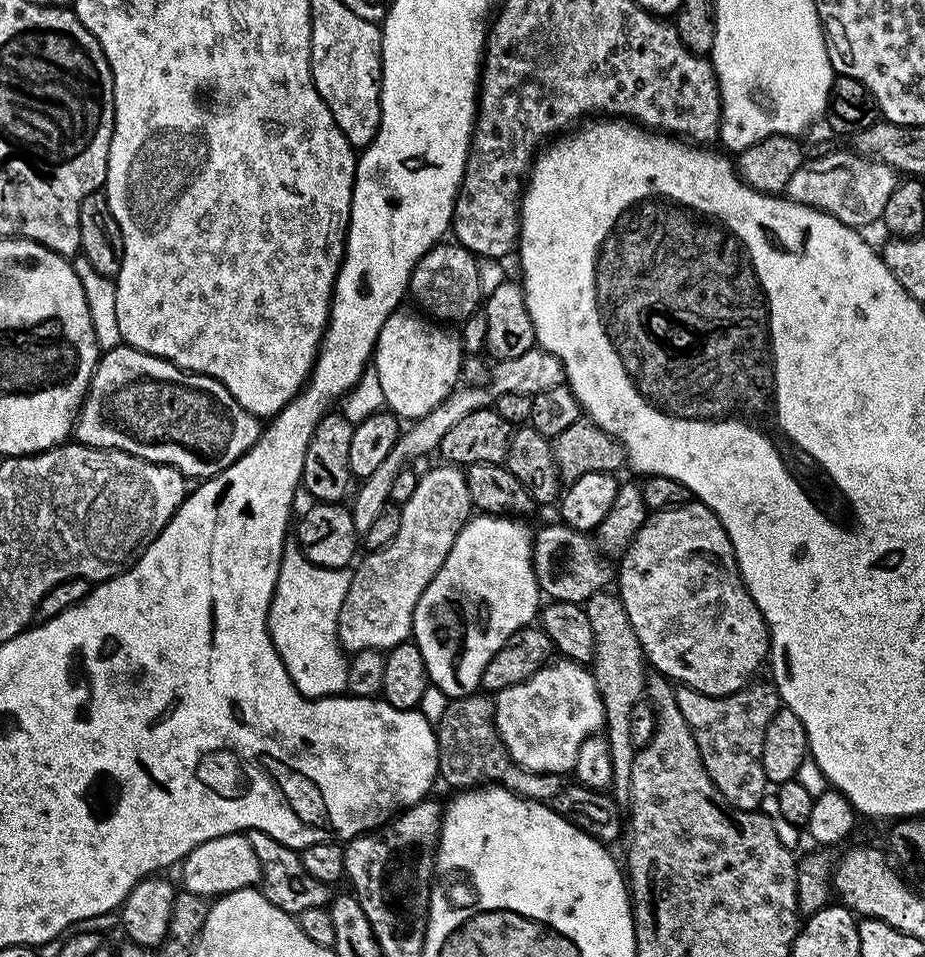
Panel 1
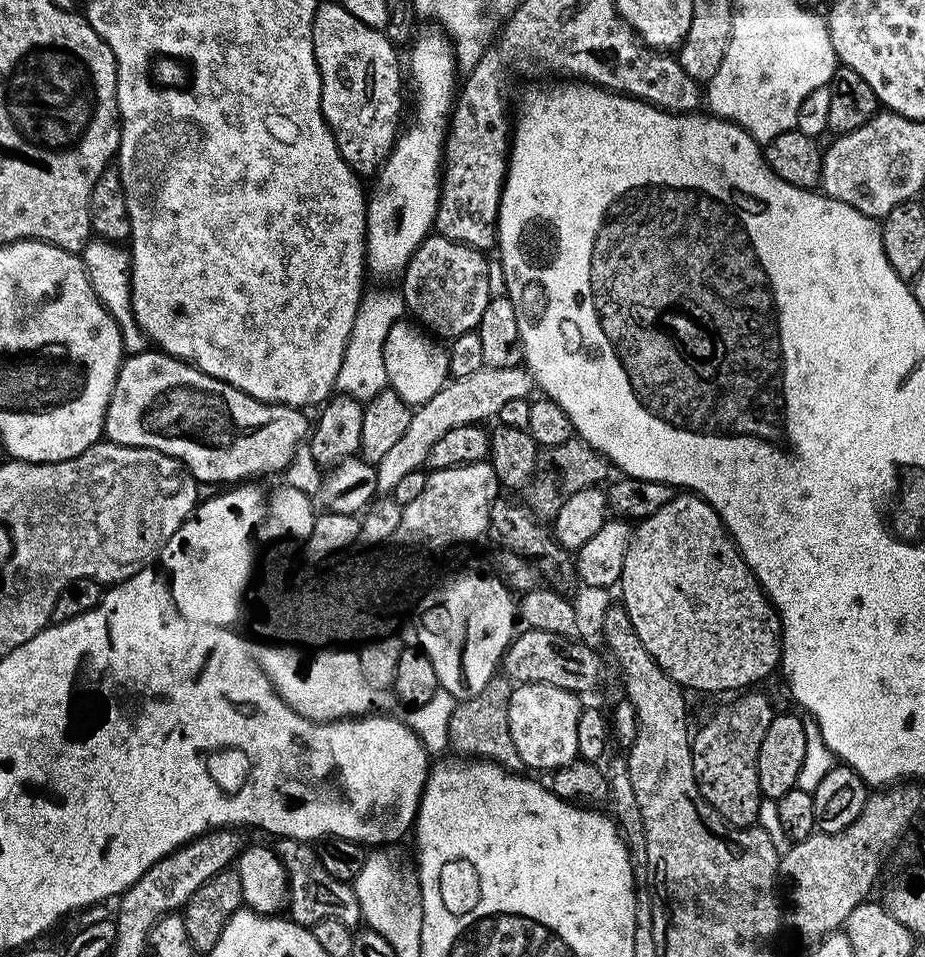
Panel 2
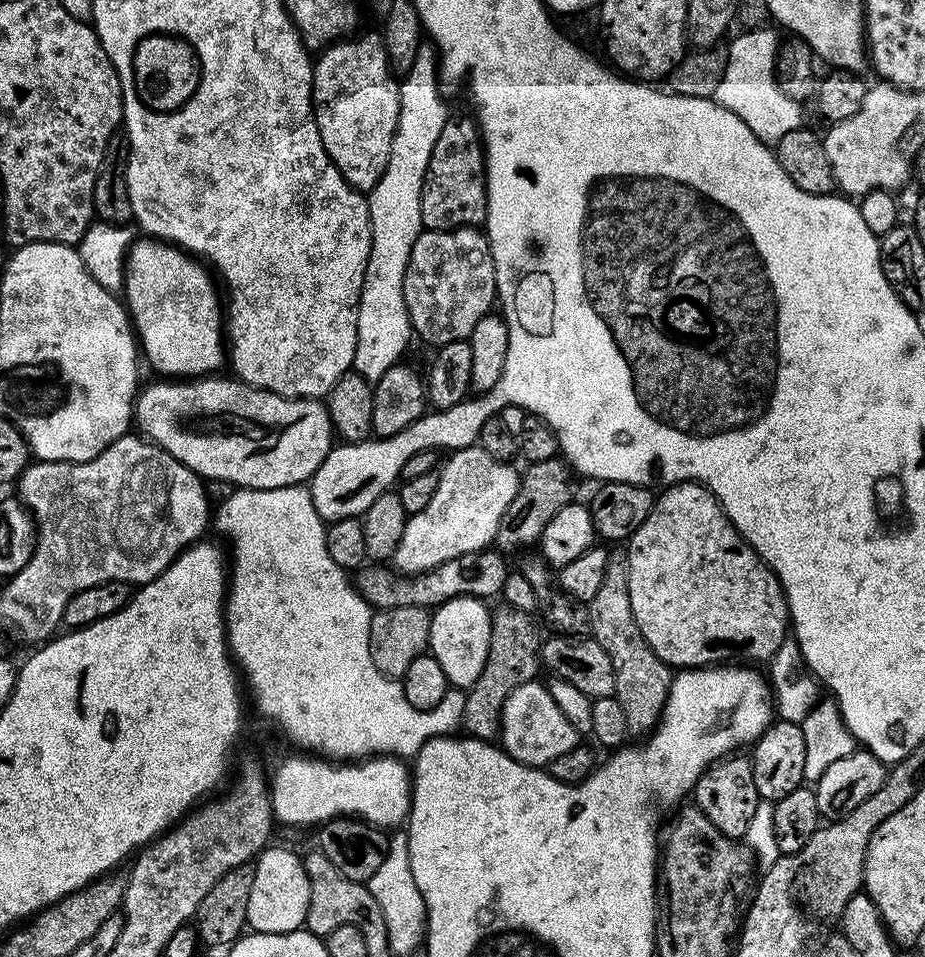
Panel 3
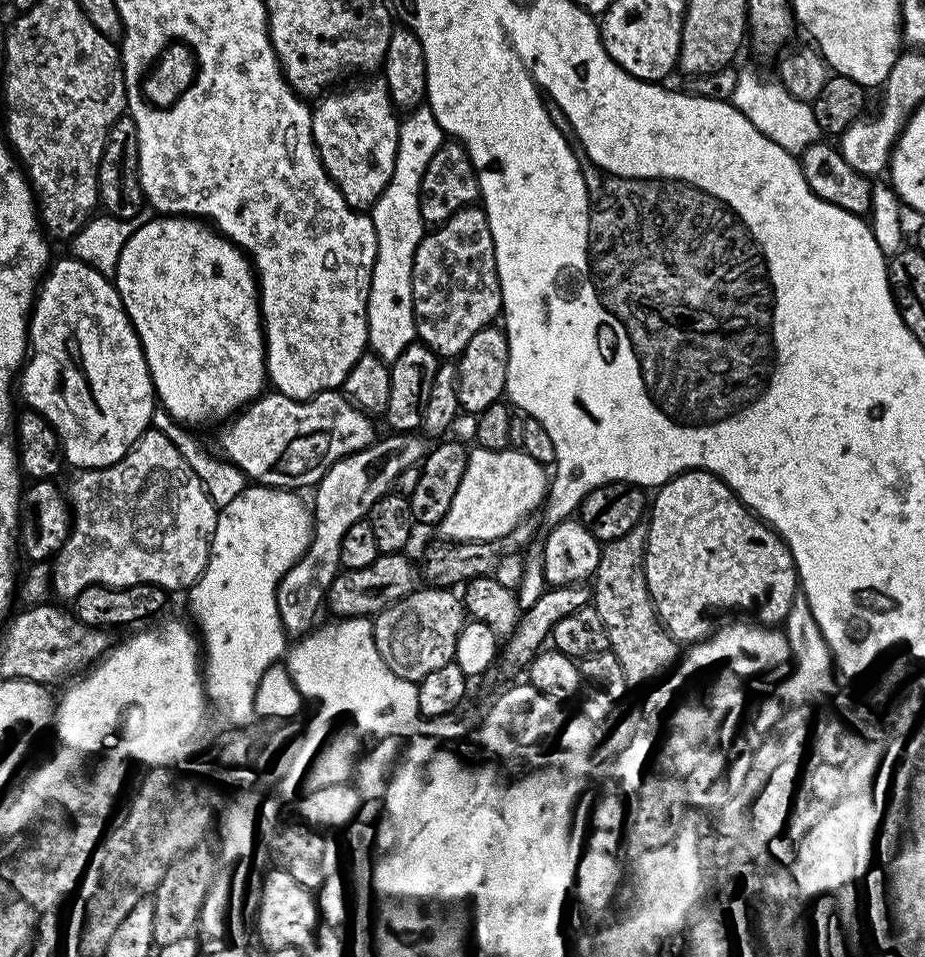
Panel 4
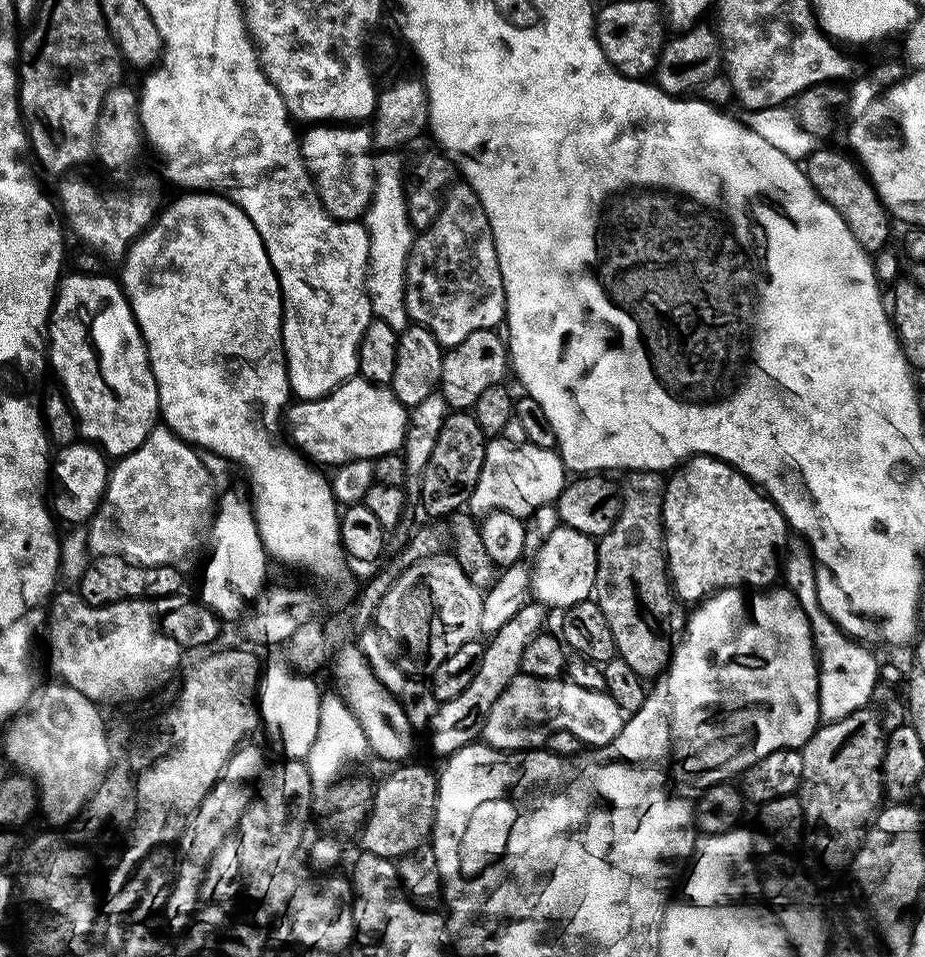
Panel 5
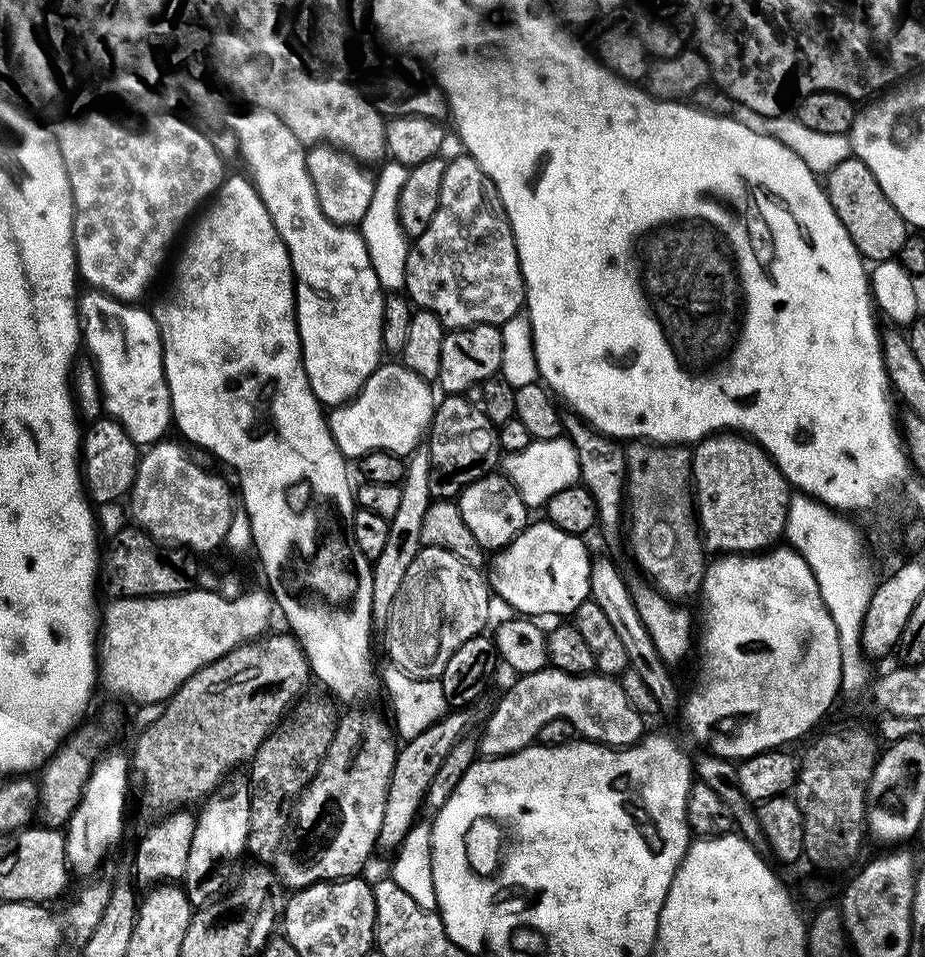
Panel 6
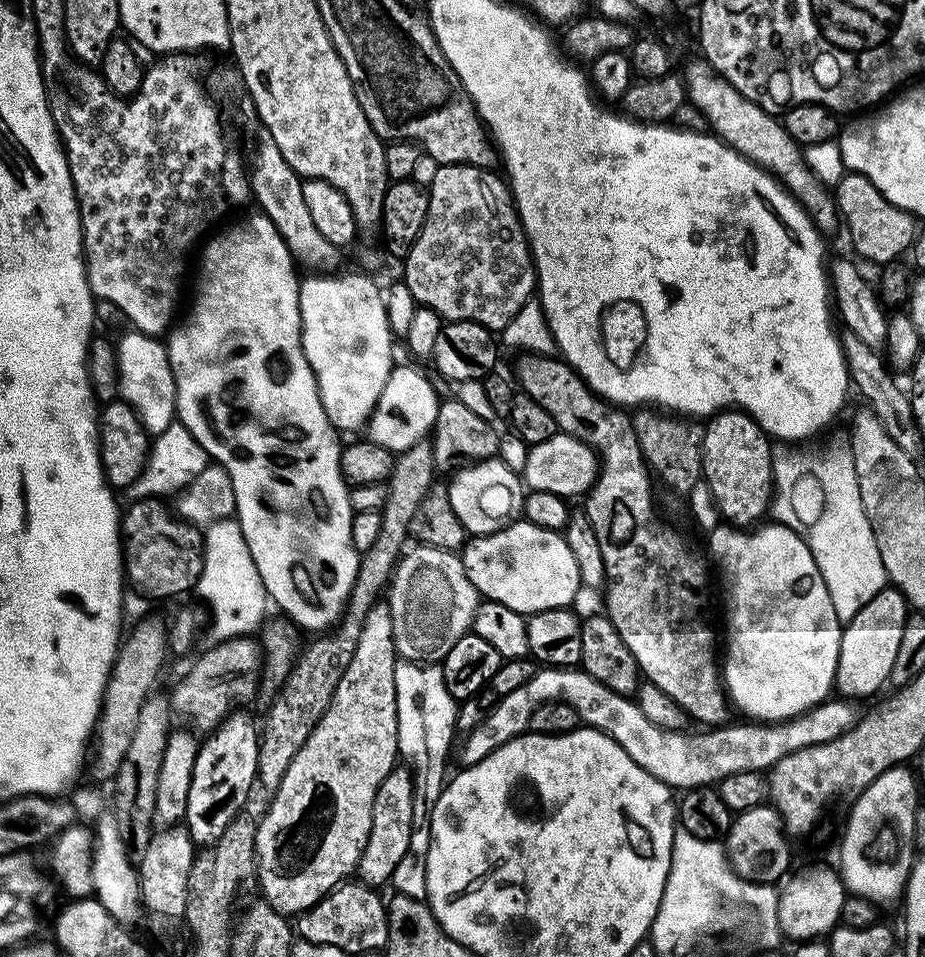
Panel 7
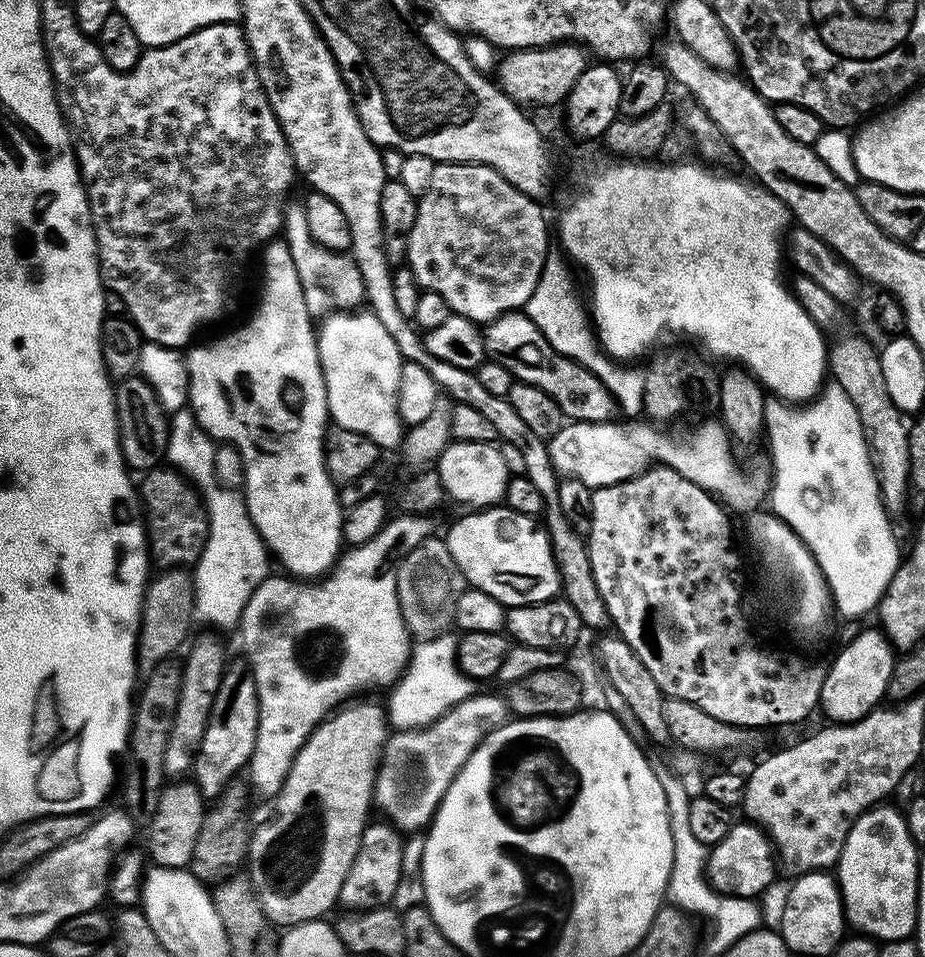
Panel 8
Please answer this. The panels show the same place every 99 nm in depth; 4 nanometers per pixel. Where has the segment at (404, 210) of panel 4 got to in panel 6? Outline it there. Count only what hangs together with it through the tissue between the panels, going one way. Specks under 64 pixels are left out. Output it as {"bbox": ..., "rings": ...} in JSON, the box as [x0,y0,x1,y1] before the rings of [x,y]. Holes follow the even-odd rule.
{"bbox":[358,162,410,294],"rings":[[[397,162],[389,163],[381,172],[375,173],[374,198],[370,198],[370,206],[366,206],[366,214],[358,221],[358,231],[364,238],[364,245],[380,287],[385,293],[396,294],[404,286],[406,258],[410,247],[409,239],[400,229],[398,222],[398,194],[402,194],[402,182],[406,182],[408,168]]]}

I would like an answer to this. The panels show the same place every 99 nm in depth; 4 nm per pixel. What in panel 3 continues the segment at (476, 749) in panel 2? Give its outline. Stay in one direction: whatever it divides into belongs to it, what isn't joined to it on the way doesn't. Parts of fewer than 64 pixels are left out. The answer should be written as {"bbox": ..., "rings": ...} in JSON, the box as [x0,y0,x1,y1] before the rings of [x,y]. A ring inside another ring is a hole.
{"bbox":[462,606,542,742],"rings":[[[501,606],[492,612],[492,633],[490,646],[486,654],[486,666],[482,666],[482,674],[472,683],[466,692],[466,706],[462,728],[469,737],[492,742],[500,735],[500,719],[502,706],[506,706],[506,698],[518,690],[518,686],[531,684],[537,679],[536,671],[542,668],[539,657],[542,637],[536,629],[531,615],[522,609]]]}

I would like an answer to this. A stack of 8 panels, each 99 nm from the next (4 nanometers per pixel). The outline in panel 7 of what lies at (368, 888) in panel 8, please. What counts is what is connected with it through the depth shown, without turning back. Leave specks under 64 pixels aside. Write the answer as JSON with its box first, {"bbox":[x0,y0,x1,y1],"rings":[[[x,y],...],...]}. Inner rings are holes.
{"bbox":[358,766,414,886],"rings":[[[396,766],[392,772],[382,779],[374,796],[373,818],[371,819],[370,834],[362,850],[358,876],[364,884],[379,886],[391,881],[394,870],[398,870],[398,862],[402,862],[412,850],[412,829],[414,822],[414,790],[413,775],[407,767]]]}

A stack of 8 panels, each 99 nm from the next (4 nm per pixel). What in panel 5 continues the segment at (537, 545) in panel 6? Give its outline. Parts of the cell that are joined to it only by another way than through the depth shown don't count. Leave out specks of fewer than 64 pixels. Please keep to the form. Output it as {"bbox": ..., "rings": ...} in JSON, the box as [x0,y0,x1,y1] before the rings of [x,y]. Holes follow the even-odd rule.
{"bbox":[530,526,596,610],"rings":[[[558,526],[534,554],[530,564],[530,592],[549,609],[563,610],[589,599],[596,587],[596,546],[593,537],[573,528]]]}

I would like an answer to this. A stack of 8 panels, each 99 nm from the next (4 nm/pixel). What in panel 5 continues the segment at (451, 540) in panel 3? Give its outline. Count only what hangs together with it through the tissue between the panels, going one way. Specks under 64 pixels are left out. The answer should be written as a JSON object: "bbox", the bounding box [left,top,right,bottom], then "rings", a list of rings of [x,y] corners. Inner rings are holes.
{"bbox":[466,438,566,518],"rings":[[[492,438],[484,445],[484,461],[466,508],[472,514],[497,511],[527,518],[535,508],[557,500],[565,483],[566,469],[556,448],[508,444],[502,438]]]}

